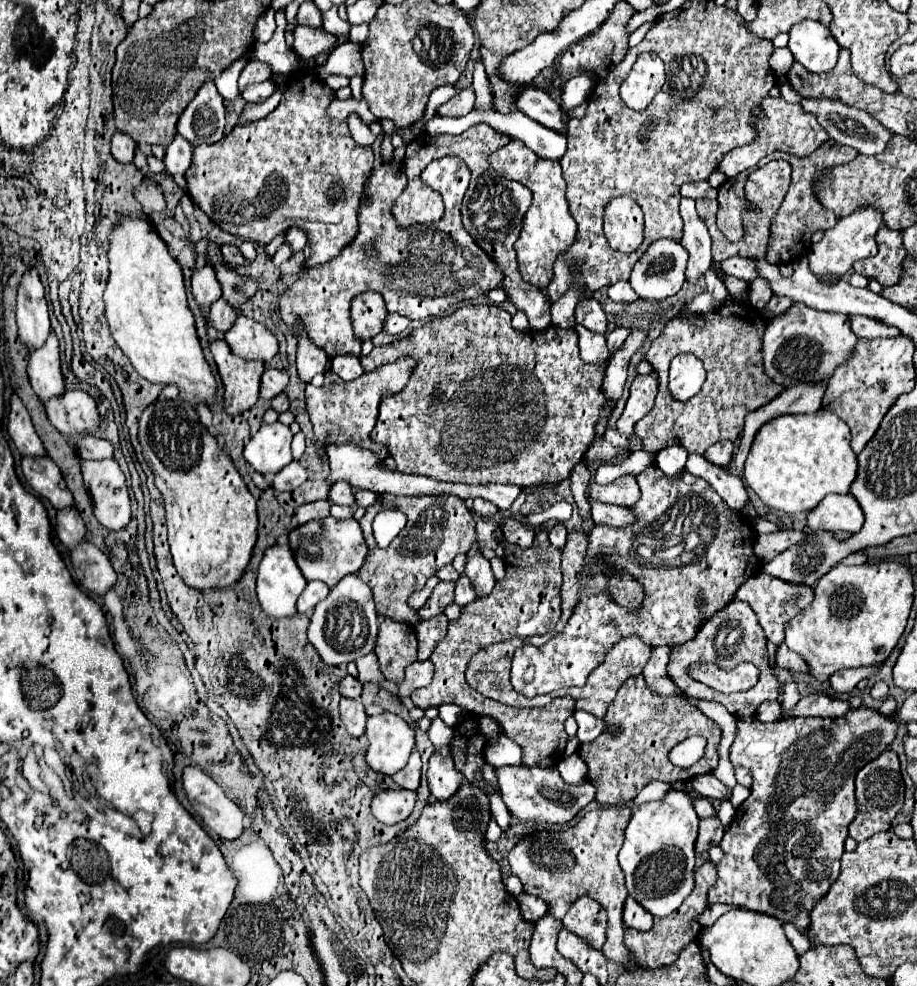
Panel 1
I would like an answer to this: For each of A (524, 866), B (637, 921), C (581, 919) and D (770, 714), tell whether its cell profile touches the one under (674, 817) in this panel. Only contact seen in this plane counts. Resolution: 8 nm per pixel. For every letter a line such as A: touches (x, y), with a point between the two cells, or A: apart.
A: touches (618, 853)
B: touches (641, 905)
C: apart
D: apart

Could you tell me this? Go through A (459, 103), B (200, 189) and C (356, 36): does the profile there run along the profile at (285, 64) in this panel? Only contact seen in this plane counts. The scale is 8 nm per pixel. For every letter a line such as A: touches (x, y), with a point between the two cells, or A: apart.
A: apart
B: touches (292, 72)
C: apart

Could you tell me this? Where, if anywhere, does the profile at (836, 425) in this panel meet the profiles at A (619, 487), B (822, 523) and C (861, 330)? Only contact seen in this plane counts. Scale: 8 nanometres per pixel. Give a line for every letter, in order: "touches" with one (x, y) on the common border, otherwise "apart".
A: apart
B: touches (825, 496)
C: apart

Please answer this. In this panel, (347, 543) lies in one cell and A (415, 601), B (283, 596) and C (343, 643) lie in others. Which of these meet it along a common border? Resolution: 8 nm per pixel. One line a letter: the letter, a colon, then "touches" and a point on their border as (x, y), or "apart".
A: apart
B: touches (295, 560)
C: touches (342, 577)

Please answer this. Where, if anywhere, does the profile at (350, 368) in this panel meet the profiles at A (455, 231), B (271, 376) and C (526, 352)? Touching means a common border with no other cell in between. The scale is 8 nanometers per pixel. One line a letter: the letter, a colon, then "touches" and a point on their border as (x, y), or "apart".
A: touches (345, 354)
B: apart
C: touches (361, 364)

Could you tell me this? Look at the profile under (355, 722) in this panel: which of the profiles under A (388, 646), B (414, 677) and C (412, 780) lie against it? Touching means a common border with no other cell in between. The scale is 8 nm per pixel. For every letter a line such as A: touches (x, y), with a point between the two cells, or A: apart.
A: apart
B: apart
C: apart

